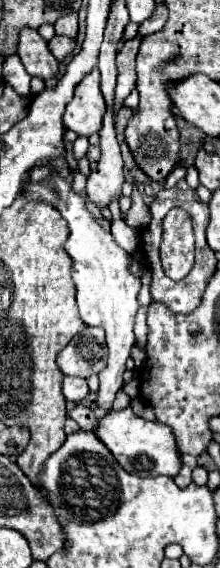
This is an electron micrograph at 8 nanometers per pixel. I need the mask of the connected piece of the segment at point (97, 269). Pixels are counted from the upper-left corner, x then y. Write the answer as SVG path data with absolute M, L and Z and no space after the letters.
M49 160L49 164L55 168L59 176L37 184L37 186L25 186L23 190L27 192L29 198L45 198L47 202L55 204L61 216L69 224L69 240L65 244L67 254L73 258L73 280L77 286L77 306L81 320L87 326L101 326L105 328L107 334L107 348L109 348L109 364L103 372L99 372L99 406L111 410L113 398L117 390L123 386L123 372L125 372L125 362L131 356L131 348L135 344L133 336L133 324L135 324L135 314L137 314L137 294L141 288L141 282L127 272L129 264L129 254L117 246L111 234L107 234L95 218L89 214L85 208L85 202L81 196L73 192L71 178L69 178L69 168L65 162L59 160Z

